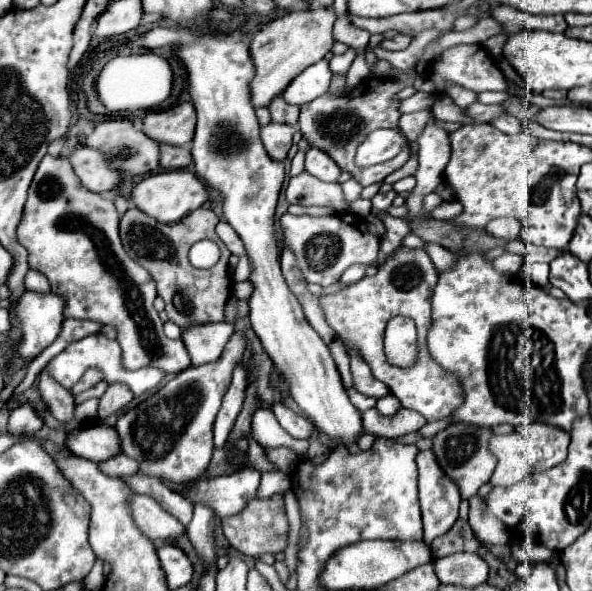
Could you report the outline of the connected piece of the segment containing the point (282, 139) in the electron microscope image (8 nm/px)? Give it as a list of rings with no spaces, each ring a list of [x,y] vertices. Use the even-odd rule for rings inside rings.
[[[269,122],[267,126],[261,126],[263,146],[269,152],[269,156],[275,160],[285,160],[289,148],[291,148],[293,134],[295,134],[293,126],[285,126],[279,122]]]

